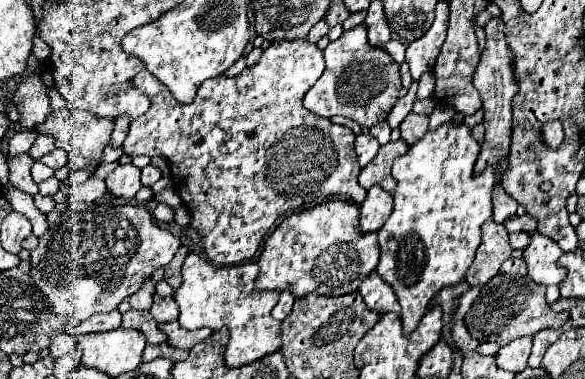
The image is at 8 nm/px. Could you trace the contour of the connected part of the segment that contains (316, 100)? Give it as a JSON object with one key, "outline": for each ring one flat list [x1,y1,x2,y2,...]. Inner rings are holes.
{"outline":[[356,25,344,31,342,37,330,41,324,49,326,69,322,77,306,91,304,107,320,117,344,115,362,127,374,127,388,117,400,91,400,65,378,47,372,47,366,37,366,25]]}

